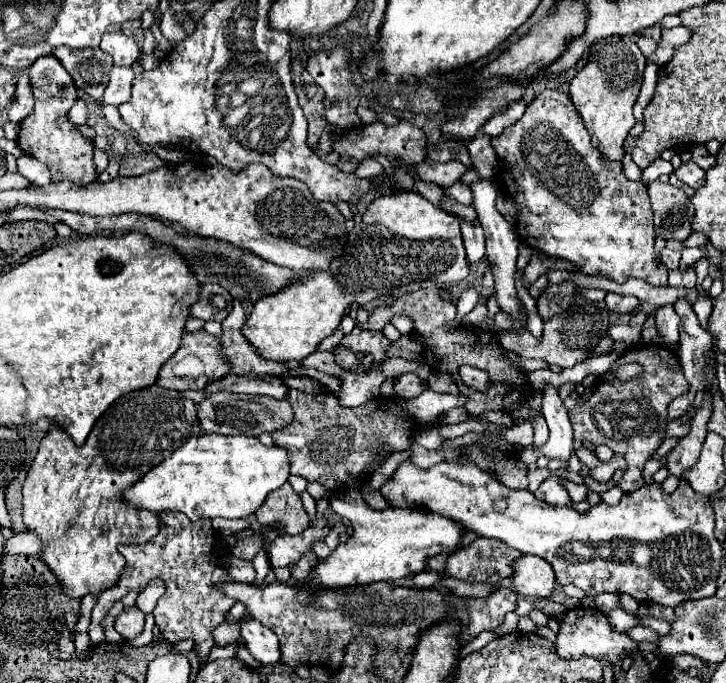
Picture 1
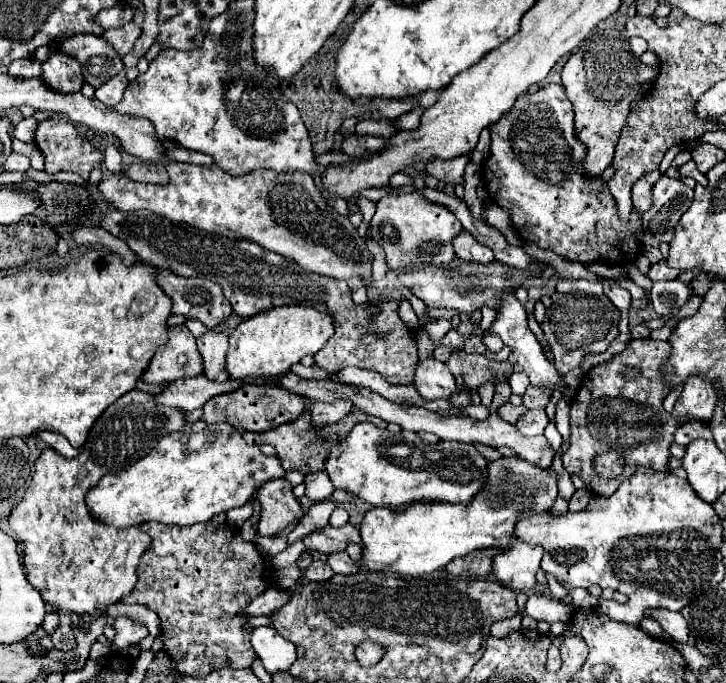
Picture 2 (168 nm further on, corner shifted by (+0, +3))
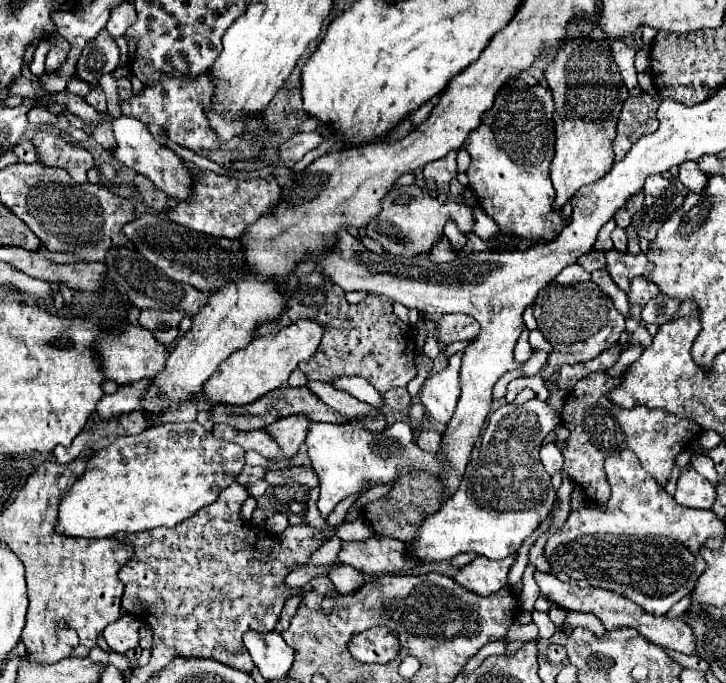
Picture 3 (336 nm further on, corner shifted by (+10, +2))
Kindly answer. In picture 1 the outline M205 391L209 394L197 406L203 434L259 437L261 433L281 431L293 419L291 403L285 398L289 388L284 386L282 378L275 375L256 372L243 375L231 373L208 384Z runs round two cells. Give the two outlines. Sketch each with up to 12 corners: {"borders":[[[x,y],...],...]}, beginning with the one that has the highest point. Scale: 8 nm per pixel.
{"borders":[[[256,372],[231,373],[206,387],[282,400],[283,379]],[[217,392],[199,403],[203,434],[259,437],[288,426],[286,398]]]}

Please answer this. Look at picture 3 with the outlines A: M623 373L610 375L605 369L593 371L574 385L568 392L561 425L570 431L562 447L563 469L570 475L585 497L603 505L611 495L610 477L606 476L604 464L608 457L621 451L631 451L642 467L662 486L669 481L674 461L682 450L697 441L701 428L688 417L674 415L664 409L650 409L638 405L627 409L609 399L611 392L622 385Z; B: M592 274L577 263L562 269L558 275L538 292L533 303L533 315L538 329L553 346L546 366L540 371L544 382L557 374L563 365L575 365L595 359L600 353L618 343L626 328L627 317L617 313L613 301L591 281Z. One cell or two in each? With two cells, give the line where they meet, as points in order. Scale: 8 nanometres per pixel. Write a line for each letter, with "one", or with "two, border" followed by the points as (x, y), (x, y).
A: one
B: two, border (554, 280), (563, 286), (590, 280)

